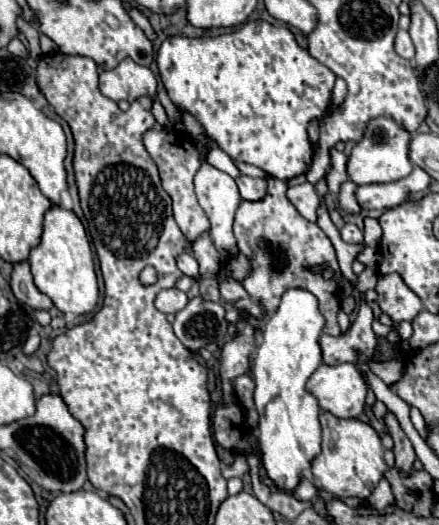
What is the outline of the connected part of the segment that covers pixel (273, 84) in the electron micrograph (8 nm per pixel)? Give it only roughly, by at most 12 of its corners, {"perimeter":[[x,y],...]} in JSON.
{"perimeter":[[286,26],[174,36],[176,108],[230,158],[288,180],[336,74]]}

